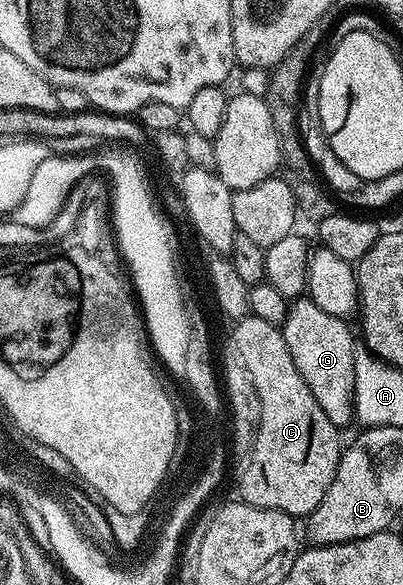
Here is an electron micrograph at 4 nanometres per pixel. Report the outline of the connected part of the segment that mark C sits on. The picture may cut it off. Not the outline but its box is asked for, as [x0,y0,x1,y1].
[233,315,344,519]

